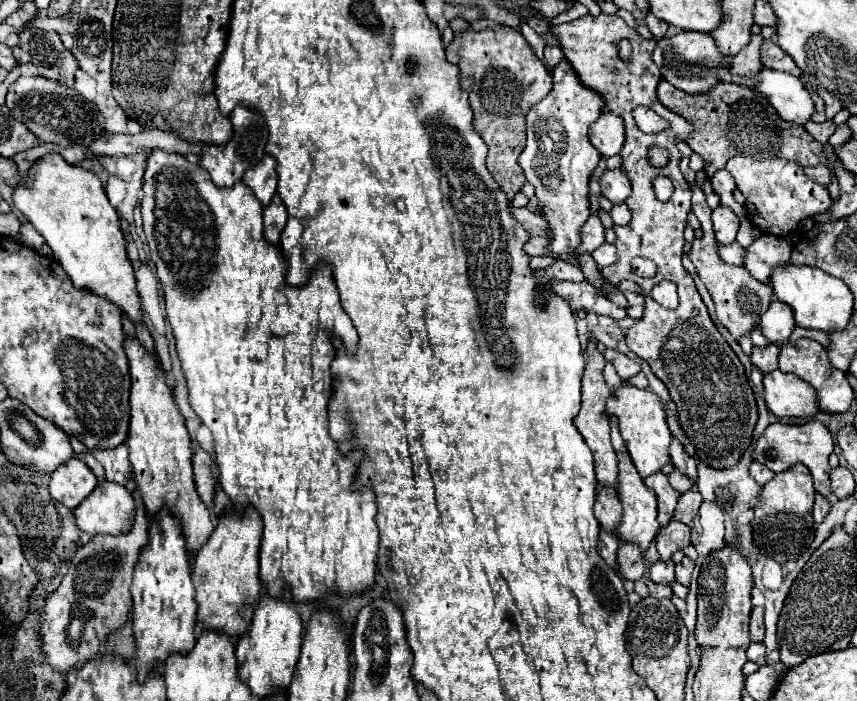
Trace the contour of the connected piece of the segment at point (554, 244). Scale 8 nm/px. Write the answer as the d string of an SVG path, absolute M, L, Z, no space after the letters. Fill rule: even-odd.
M561 62L553 70L553 90L531 106L527 114L527 146L519 156L519 164L527 180L535 186L535 196L541 202L539 210L549 222L551 252L573 252L579 244L579 230L591 214L587 186L601 156L589 142L587 128L601 116L601 110L603 100L595 92L585 90L571 72L571 66Z

